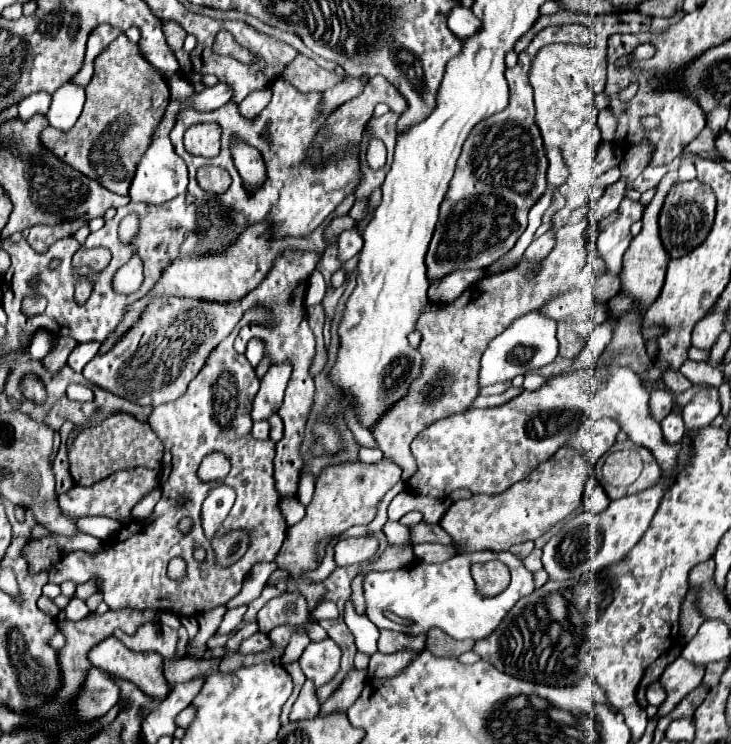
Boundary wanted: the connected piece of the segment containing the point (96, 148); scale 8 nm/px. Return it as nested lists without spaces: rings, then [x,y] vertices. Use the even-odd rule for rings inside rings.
[[[119,36],[95,58],[95,74],[87,84],[87,102],[77,124],[69,132],[45,128],[41,142],[65,164],[101,182],[107,190],[127,196],[135,164],[145,152],[149,132],[157,126],[167,100],[169,88],[163,76],[139,54],[137,44]]]

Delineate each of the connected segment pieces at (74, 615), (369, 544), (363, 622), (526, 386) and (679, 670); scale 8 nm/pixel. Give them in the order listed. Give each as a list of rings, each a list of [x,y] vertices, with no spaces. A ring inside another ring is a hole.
[[[71,598],[71,602],[65,608],[67,620],[83,620],[87,614],[89,614],[87,604],[83,600],[79,600],[79,598]]]
[[[372,536],[343,538],[335,546],[335,564],[349,566],[371,560],[378,550],[378,541]]]
[[[349,600],[345,604],[345,610],[343,610],[343,616],[345,616],[345,624],[349,626],[349,630],[353,632],[355,636],[355,646],[359,652],[365,652],[365,654],[375,654],[377,652],[377,638],[379,638],[379,628],[367,618],[367,616],[359,616],[353,608],[353,602]]]
[[[527,374],[525,382],[523,382],[523,390],[539,390],[545,382],[547,382],[547,378],[543,378],[539,374]]]
[[[677,658],[675,662],[671,662],[663,676],[661,676],[661,684],[667,690],[667,700],[659,706],[657,716],[669,714],[691,690],[695,690],[705,674],[705,666],[697,666],[685,658]]]

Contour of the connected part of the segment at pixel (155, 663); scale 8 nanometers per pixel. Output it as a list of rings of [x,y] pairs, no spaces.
[[[109,636],[93,646],[87,658],[93,666],[133,682],[149,698],[165,698],[171,690],[163,676],[163,658],[159,654],[137,654],[125,650],[115,636]]]

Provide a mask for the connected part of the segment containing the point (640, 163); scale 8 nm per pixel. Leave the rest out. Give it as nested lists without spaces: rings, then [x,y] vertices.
[[[641,142],[641,144],[635,144],[631,146],[623,157],[622,162],[619,165],[621,177],[625,178],[627,182],[627,190],[631,191],[633,180],[642,172],[643,169],[647,168],[647,164],[651,162],[649,158],[653,156],[653,148],[649,142]]]

